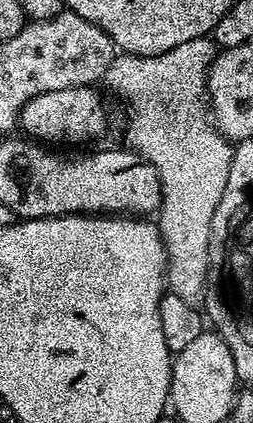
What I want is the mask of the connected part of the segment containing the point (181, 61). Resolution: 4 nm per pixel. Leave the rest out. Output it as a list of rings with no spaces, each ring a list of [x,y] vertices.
[[[209,37],[183,41],[183,45],[175,45],[175,49],[167,49],[167,53],[158,55],[121,53],[114,58],[103,80],[104,86],[117,91],[118,97],[126,103],[125,115],[129,120],[125,123],[125,139],[130,143],[126,144],[157,170],[162,181],[185,179],[185,187],[164,188],[159,208],[159,230],[165,243],[168,286],[172,294],[192,304],[196,304],[205,294],[205,280],[209,277],[211,217],[215,217],[215,209],[227,189],[235,150],[234,144],[221,136],[207,114],[207,72],[214,54],[215,44]]]

